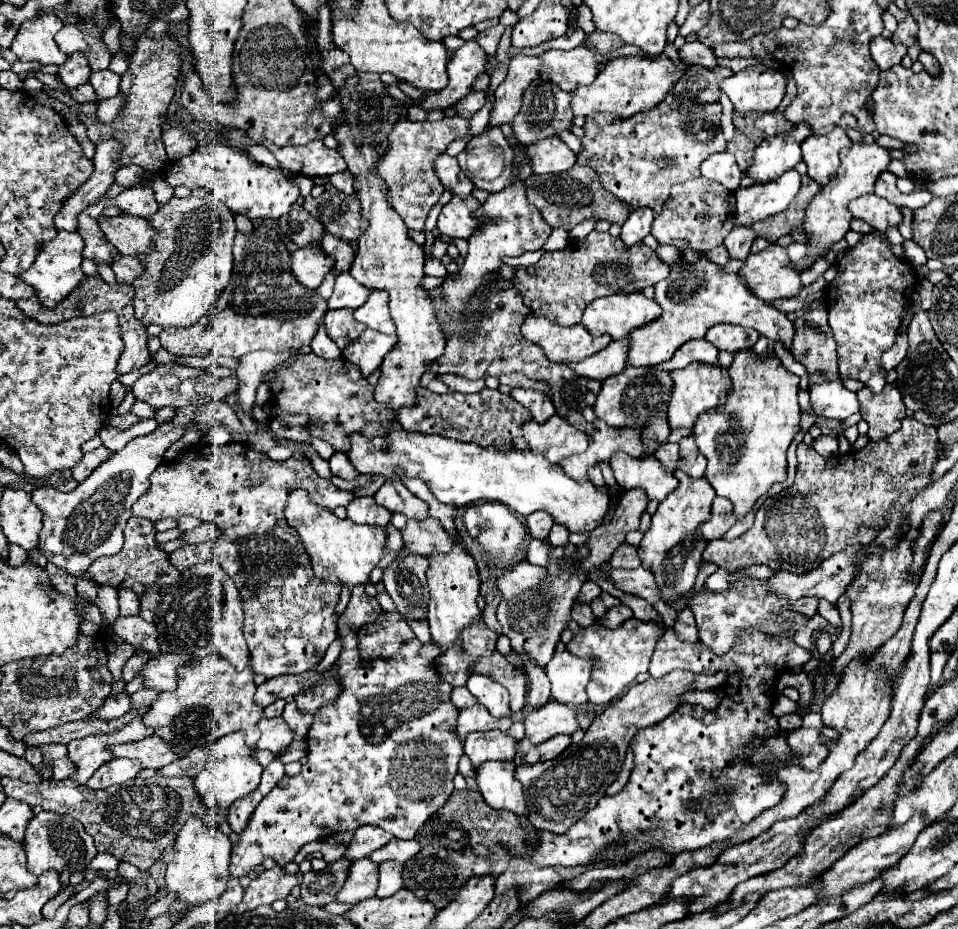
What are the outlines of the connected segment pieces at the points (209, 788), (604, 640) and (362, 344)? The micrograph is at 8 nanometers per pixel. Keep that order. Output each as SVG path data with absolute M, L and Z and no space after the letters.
M234 732L214 742L214 746L210 748L210 760L206 768L194 778L194 788L200 794L204 806L228 810L238 798L248 796L258 788L260 774L264 768L252 760L254 750L256 748L248 748L244 744L244 732Z
M630 618L628 622L620 624L614 630L608 630L600 624L592 624L588 628L580 628L578 634L566 644L566 650L570 654L576 654L580 658L594 658L592 662L592 680L586 686L588 702L592 704L610 704L618 696L624 694L624 690L636 680L638 674L648 672L648 664L654 652L654 644L660 638L662 630L652 622L638 622L636 618Z
M366 328L358 338L356 342L352 342L350 346L346 346L342 350L342 356L356 364L362 374L368 378L376 366L380 366L380 362L384 360L384 356L396 346L398 338L396 334L382 334L378 330L372 330L372 328Z

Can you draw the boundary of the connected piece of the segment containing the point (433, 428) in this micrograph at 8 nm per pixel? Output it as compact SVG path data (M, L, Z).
M416 388L416 404L402 406L396 412L396 420L408 432L422 434L438 434L444 438L460 440L460 442L476 442L478 446L494 446L498 440L510 440L520 434L520 428L532 420L528 410L520 406L512 396L502 394L498 390L484 388L478 394L434 394L426 388Z

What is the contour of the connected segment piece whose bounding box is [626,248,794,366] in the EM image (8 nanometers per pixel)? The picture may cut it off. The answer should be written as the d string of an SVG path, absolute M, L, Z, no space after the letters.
M684 248L680 258L670 266L668 278L654 284L654 300L662 306L662 316L652 324L632 330L628 334L626 366L656 366L674 356L674 352L688 340L704 338L706 330L716 324L738 324L758 330L770 340L782 340L786 348L792 344L794 324L786 312L770 306L768 302L754 296L746 282L738 274L724 274L722 266L714 264L704 252Z

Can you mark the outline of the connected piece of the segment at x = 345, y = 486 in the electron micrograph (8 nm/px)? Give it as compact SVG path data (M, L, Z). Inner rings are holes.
M359 474L355 480L345 481L340 477L332 476L332 483L340 489L354 493L357 497L374 496L374 494L385 483L386 478L383 476L361 475Z

